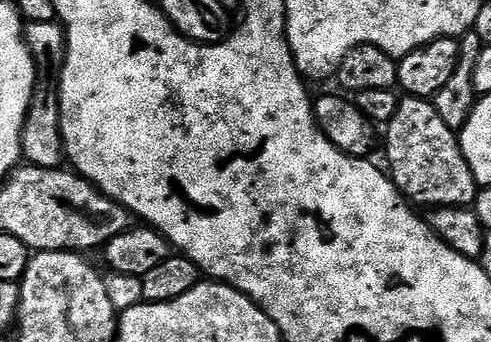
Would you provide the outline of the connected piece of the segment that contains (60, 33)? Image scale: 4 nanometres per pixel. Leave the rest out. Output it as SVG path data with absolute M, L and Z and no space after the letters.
M38 22L26 28L28 49L36 63L36 85L22 130L22 156L33 168L58 168L65 163L64 140L60 136L60 76L64 72L68 37L59 22Z

